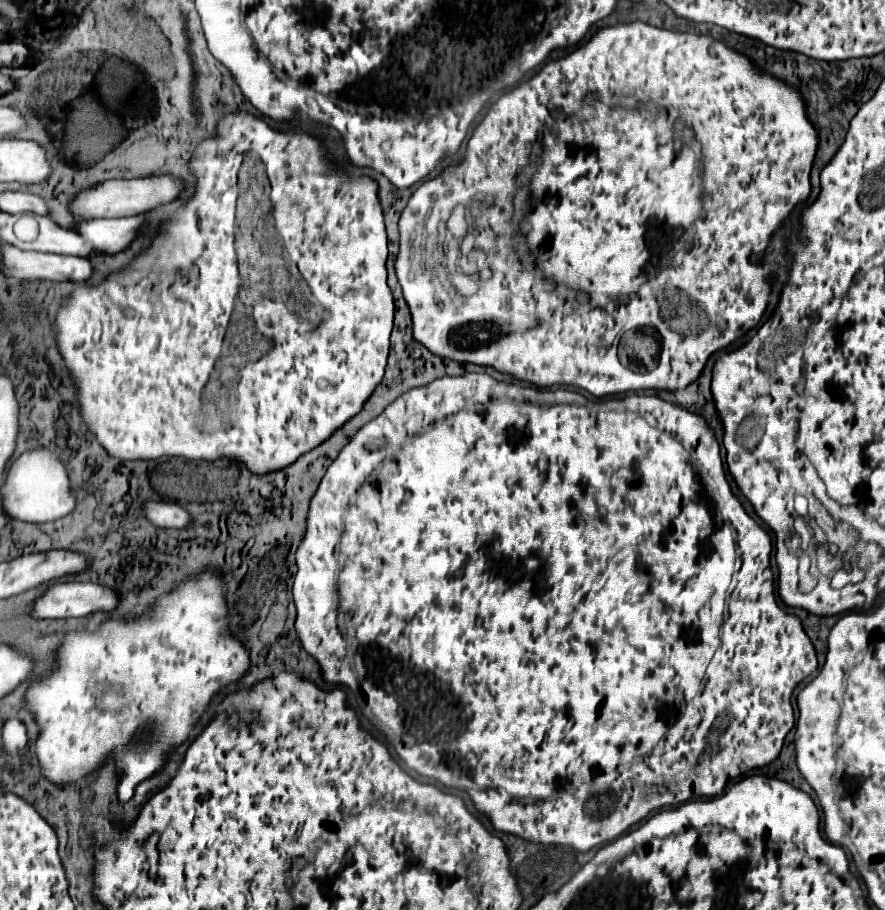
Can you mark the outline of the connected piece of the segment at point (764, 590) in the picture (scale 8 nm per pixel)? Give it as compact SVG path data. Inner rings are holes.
M463 374L463 376L455 376L455 378L451 378L451 376L445 376L445 378L439 378L439 380L433 380L433 382L431 382L431 384L427 384L427 386L421 386L421 388L413 388L413 390L409 390L409 392L405 392L405 394L401 394L401 396L399 396L399 398L397 398L397 400L395 400L395 402L391 402L391 404L389 404L389 406L387 406L387 408L385 408L385 410L383 410L383 412L381 412L381 414L379 414L379 416L377 416L377 418L375 418L375 420L371 420L371 422L369 422L369 424L365 424L365 426L363 426L363 428L361 428L361 430L359 430L359 432L357 432L357 434L355 434L355 438L351 438L351 442L349 442L349 444L347 444L347 445L346 445L346 446L345 446L345 447L344 447L344 448L343 448L343 449L342 449L342 450L341 450L341 452L340 452L340 453L339 453L339 455L338 455L338 457L337 457L337 458L336 458L336 459L335 459L335 460L334 460L334 461L333 461L333 462L332 462L332 464L331 464L331 465L330 465L330 466L329 466L329 468L327 468L327 472L325 472L325 476L323 476L323 480L321 480L321 484L319 484L319 488L317 488L317 492L315 492L315 496L313 496L313 500L311 500L311 510L309 510L309 516L307 516L307 534L305 534L305 538L303 538L303 542L301 542L301 546L299 546L299 547L298 547L298 549L297 549L297 552L296 552L296 564L297 564L297 568L298 568L298 570L297 570L297 573L296 573L296 574L295 574L295 576L294 576L294 581L293 581L293 598L295 598L295 606L297 606L297 622L295 622L295 628L297 628L297 634L299 634L299 638L301 638L301 642L303 642L303 648L305 648L305 650L307 650L307 652L309 652L309 654L311 654L311 656L313 656L313 658L315 658L315 660L317 660L317 662L319 662L319 664L321 664L321 670L323 670L323 678L325 678L325 680L327 680L327 682L333 682L333 684L345 684L345 686L349 686L349 688L353 688L353 690L357 690L357 684L355 684L355 674L353 674L353 666L351 666L351 654L349 654L349 648L351 648L351 646L355 646L355 654L361 654L361 658L363 658L363 664L365 664L365 670L367 670L367 676L365 676L365 678L367 678L367 680L371 680L371 682L373 682L373 684L377 684L377 686L381 686L381 688L383 688L383 690L385 690L385 692L389 692L389 694L391 694L391 696L395 696L395 700L397 700L397 704L399 704L399 716L401 716L401 728L387 728L387 726L379 726L379 728L383 728L383 730L385 730L385 732L389 732L389 734L387 734L387 740L389 740L389 742L391 742L391 744L393 744L393 748L395 748L395 752L397 752L397 754L399 754L399 758L401 758L401 760L403 760L403 762L405 762L405 766L407 766L407 768L409 768L409 770L415 770L415 772L417 772L417 774L421 774L421 776L429 776L429 778L435 778L435 780L439 780L439 782L443 782L443 784L445 784L445 786L449 786L449 788L463 788L463 790L465 790L465 792L467 792L467 794L469 794L469 796L471 796L471 800L473 800L473 802L475 802L475 806L477 806L477 810L481 810L481 812L485 812L485 814L487 814L487 816L489 816L489 818L491 818L491 824L493 824L493 828L495 828L495 830L501 830L501 832L509 832L509 834L515 834L515 836L521 836L521 838L525 838L525 840L531 840L531 842L541 842L541 844L565 844L565 846L573 846L573 848L577 848L577 850L581 850L581 852L587 852L587 850L591 850L591 848L595 848L595 846L599 846L599 844L603 844L603 842L611 842L611 840L615 840L615 838L617 838L617 836L621 836L621 834L623 834L623 832L627 832L627 830L629 830L629 828L631 828L631 826L635 826L635 824L639 824L639 822L641 822L641 820L643 820L643 818L647 818L647 816L649 816L649 814L651 814L651 812L655 812L655 810L659 810L659 808L663 808L663 806L673 806L673 804L679 804L679 802L687 802L687 800L691 800L691 798L701 798L701 796L717 796L717 794L721 794L721 792L723 792L723 788L725 788L725 784L729 784L729 782L731 782L731 780L737 780L737 778L739 778L739 776L743 776L743 774L747 774L747 772L749 772L749 770L753 770L753 768L763 768L763 766L767 766L767 764L771 764L771 762L773 762L773 760L775 760L775 758L777 758L777 756L779 756L779 752L781 752L781 748L783 748L783 740L785 740L785 736L787 736L787 734L789 734L789 730L791 730L791 728L793 728L793 726L795 726L795 712L793 712L793 704L791 704L791 694L793 694L793 690L795 690L795 688L797 688L797 684L801 684L801 682L803 682L803 680L805 680L805 678L809 678L809 676L811 676L811 674L815 674L815 672L817 672L817 668L819 668L819 664L817 664L817 654L815 654L815 648L813 648L813 644L811 644L811 640L809 640L809 636L807 636L807 634L805 634L805 630L803 630L803 626L801 626L801 622L799 622L799 618L795 618L795 616L789 616L789 614L787 614L787 612L785 612L785 610L783 610L783 608L781 608L781 606L779 606L779 604L777 604L777 598L775 598L775 578L773 578L773 570L771 570L771 540L769 540L769 534L767 534L767 532L765 532L765 530L763 530L763 528L761 528L761 526L759 526L759 524L757 524L757 522L755 522L755 520L751 520L751 518L749 518L749 516L747 516L747 512L745 512L745 510L743 510L743 506L741 506L741 502L739 502L739 500L737 500L737 498L735 498L735 496L733 496L733 494L731 494L731 488L729 488L729 482L727 482L727 474L725 474L725 470L723 470L723 460L721 460L721 456L719 456L719 442L717 442L717 438L715 438L715 434L713 434L713 430L711 430L711 428L709 428L709 426L707 426L707 422L705 422L705 420L703 420L703 418L701 418L701 416L697 416L697 414L691 414L691 412L687 412L687 410L685 410L685 408L683 408L683 406L679 406L679 404L671 404L671 402L665 402L665 400L661 400L661 398L659 398L659 397L658 397L658 396L654 396L654 395L648 395L648 396L646 396L646 395L640 395L640 396L639 396L639 395L638 395L638 394L629 394L629 395L626 395L626 396L624 396L624 397L623 397L623 398L619 398L619 399L617 399L617 398L611 398L611 400L607 400L607 402L599 402L599 403L597 403L597 402L593 402L593 401L592 401L592 403L591 403L591 402L590 402L590 401L589 401L589 400L588 400L588 399L586 399L586 398L585 398L585 397L584 397L584 396L582 396L582 395L581 395L581 394L580 394L580 393L578 393L578 392L575 392L575 391L570 391L570 390L568 390L568 389L564 389L564 388L540 388L540 389L539 389L539 387L538 387L538 386L536 386L536 385L526 385L526 384L525 384L525 385L523 385L523 384L520 384L520 383L521 383L521 382L518 382L518 381L513 381L513 382L503 382L503 381L498 381L498 380L496 380L496 379L494 379L494 378L493 378L493 377L491 377L491 376L489 376L489 374ZM731 508L735 508L735 526L731 526L731 516L733 516L733 512L731 512ZM737 558L741 558L741 568L739 568L739 572L735 572L735 566L737 566ZM339 610L341 610L341 612L343 612L343 614L345 614L345 630L339 630Z

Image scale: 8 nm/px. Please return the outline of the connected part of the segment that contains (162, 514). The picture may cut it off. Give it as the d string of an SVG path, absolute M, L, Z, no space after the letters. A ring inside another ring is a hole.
M157 500L157 502L145 504L143 508L147 508L147 518L155 526L161 526L161 528L183 530L183 528L189 528L193 524L191 514L185 508L181 508L179 504L175 504L175 502Z

